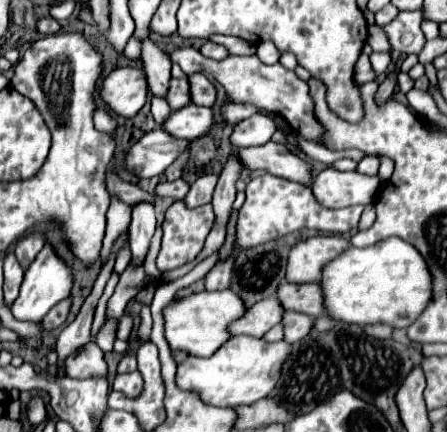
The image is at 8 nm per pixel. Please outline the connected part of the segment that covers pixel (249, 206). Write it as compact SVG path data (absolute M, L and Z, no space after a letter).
M261 174L251 180L245 189L246 199L238 212L236 225L235 247L229 254L229 258L221 260L221 268L211 268L205 276L205 290L223 290L231 286L231 274L233 274L233 264L239 252L261 246L263 242L283 238L289 232L297 232L303 228L309 230L319 230L319 232L331 232L331 234L343 234L353 230L359 224L359 218L363 214L363 206L353 206L353 208L341 208L341 210L331 210L325 208L317 202L317 198L311 194L311 188L277 178L271 174Z

